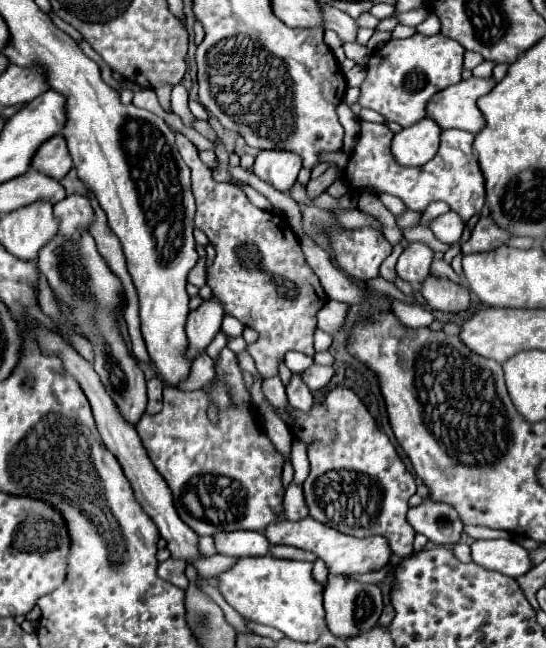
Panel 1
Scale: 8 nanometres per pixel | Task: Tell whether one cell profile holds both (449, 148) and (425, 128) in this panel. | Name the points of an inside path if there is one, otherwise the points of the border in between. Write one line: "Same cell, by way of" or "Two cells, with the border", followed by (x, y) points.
Two cells, with the border (395, 134), (391, 150), (396, 161), (400, 165), (420, 167), (420, 165), (425, 165), (436, 156), (443, 130)

